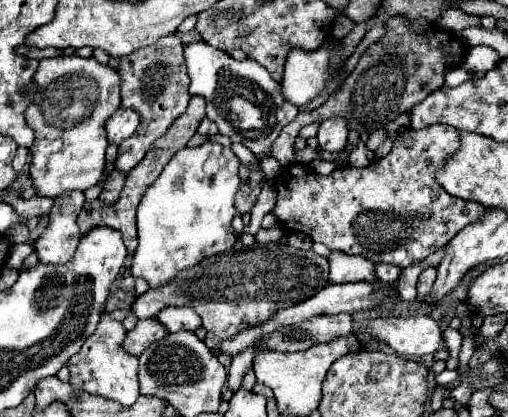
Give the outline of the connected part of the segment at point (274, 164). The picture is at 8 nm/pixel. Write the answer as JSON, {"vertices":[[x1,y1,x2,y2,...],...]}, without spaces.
{"vertices":[[273,157,264,158,260,161,260,168,264,172,265,179,271,179,278,176,282,168,280,163]]}

